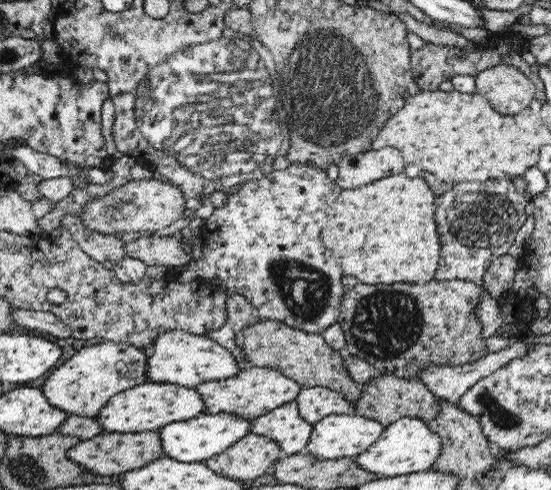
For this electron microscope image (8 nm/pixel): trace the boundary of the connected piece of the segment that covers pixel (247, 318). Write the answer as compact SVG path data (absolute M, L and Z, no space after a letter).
M239 293L229 294L226 298L225 322L221 324L221 328L215 330L207 330L207 336L214 341L221 343L234 357L237 359L237 367L239 370L249 368L245 353L236 343L236 336L240 332L259 322L257 309Z

